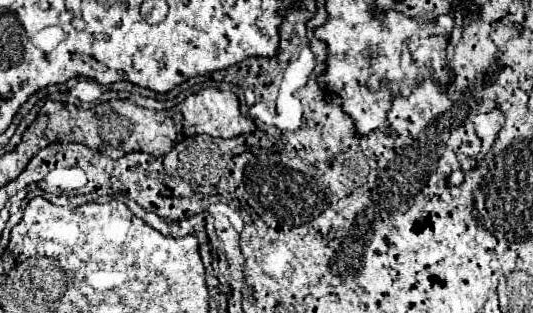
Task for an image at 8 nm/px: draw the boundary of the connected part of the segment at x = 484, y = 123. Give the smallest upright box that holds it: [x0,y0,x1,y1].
[476,109,502,157]

